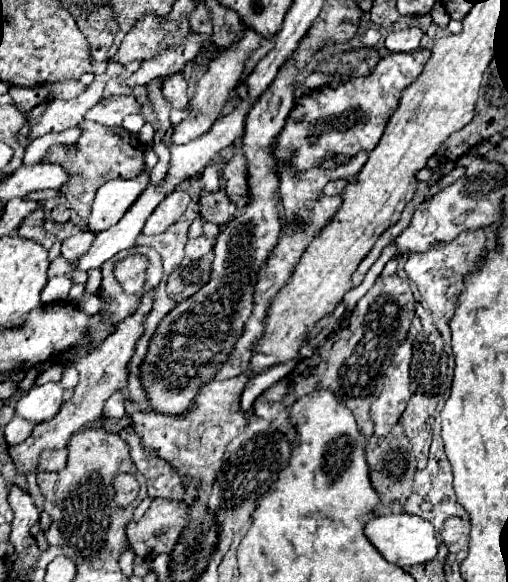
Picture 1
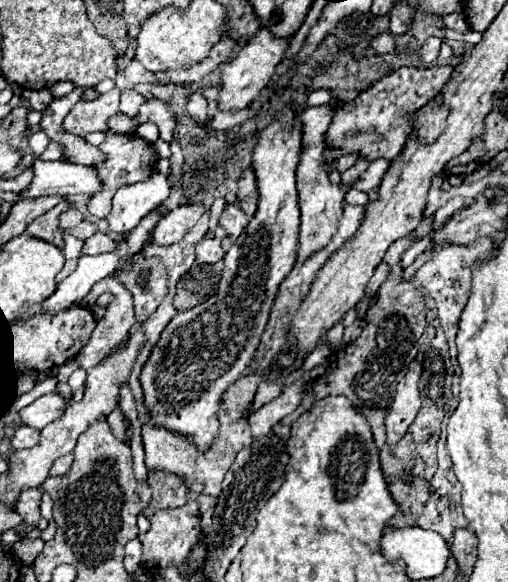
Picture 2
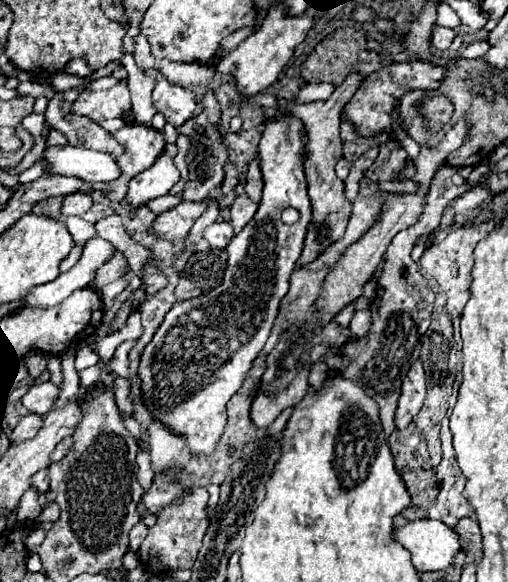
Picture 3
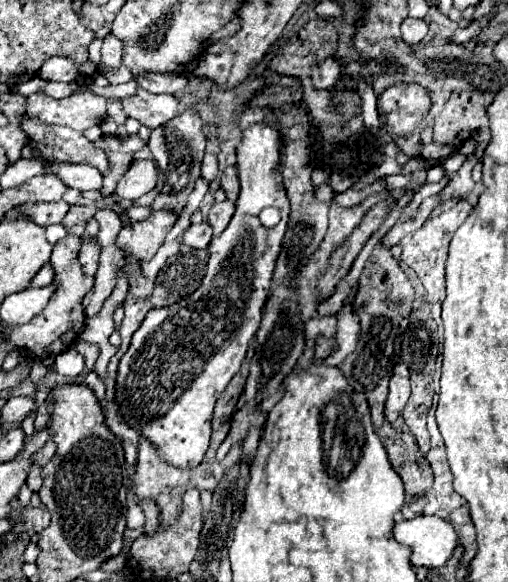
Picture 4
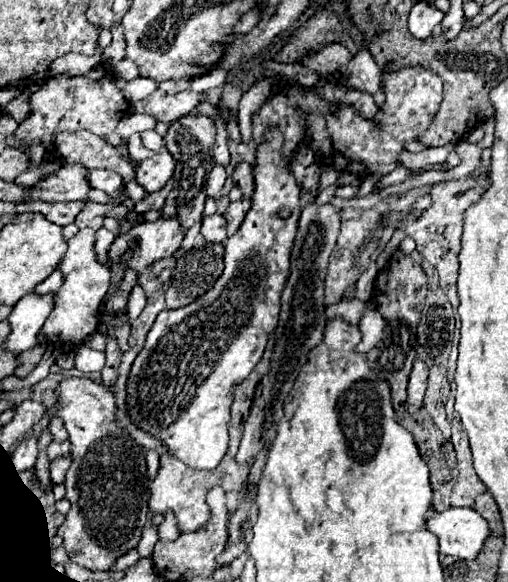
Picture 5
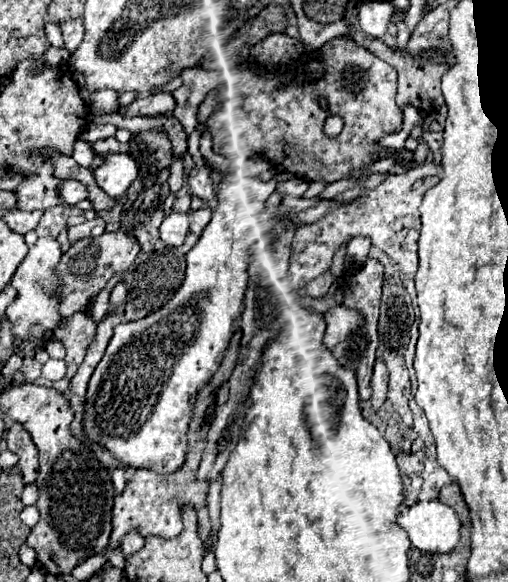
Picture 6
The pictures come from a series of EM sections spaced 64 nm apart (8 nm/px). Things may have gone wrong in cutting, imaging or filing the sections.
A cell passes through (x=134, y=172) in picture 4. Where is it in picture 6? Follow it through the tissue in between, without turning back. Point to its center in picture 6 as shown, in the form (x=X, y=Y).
(x=118, y=173)

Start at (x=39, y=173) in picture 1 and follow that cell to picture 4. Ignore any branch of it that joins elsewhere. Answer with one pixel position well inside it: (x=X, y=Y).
(x=85, y=179)

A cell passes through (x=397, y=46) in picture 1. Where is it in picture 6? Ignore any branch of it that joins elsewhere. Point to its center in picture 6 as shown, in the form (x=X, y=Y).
(x=375, y=15)

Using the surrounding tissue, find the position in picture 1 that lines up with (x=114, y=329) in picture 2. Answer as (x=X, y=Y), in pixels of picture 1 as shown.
(x=102, y=323)

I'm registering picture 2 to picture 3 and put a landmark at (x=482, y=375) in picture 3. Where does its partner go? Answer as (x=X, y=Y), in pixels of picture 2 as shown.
(x=476, y=383)

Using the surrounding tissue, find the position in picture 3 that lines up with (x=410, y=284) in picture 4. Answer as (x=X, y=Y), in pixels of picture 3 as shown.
(x=429, y=289)

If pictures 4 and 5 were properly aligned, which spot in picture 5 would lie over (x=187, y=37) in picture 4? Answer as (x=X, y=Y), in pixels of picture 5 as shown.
(x=197, y=34)

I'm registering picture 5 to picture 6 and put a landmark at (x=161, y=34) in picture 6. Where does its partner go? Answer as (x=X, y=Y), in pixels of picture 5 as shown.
(x=206, y=26)

